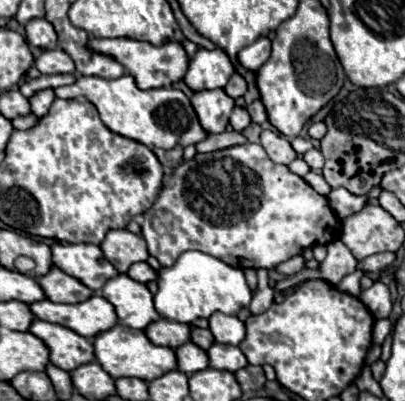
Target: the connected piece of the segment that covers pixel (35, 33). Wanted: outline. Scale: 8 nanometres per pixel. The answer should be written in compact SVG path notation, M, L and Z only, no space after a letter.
M34 19L26 25L26 39L30 45L36 45L40 49L56 49L58 47L58 33L54 31L54 25L46 19Z

